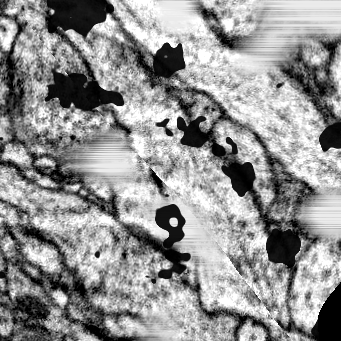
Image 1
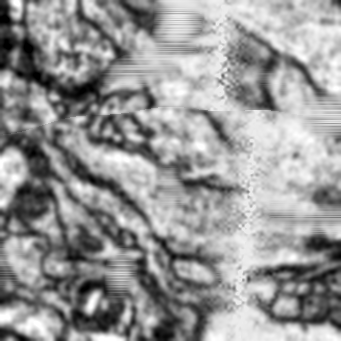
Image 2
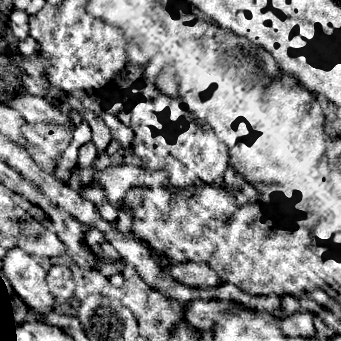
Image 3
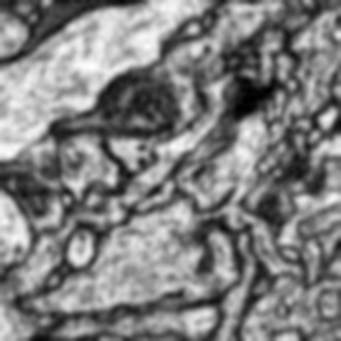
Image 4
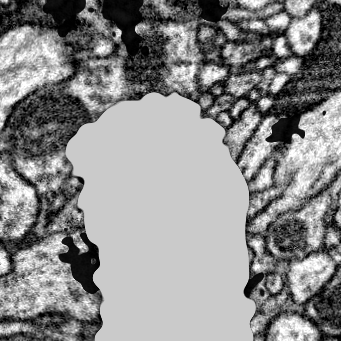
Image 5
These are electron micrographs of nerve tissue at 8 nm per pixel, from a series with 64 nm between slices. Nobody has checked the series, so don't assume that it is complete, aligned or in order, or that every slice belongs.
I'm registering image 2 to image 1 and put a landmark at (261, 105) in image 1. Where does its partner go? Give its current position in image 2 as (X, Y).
(298, 26)

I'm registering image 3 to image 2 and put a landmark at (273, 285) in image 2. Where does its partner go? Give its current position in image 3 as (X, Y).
(282, 304)

